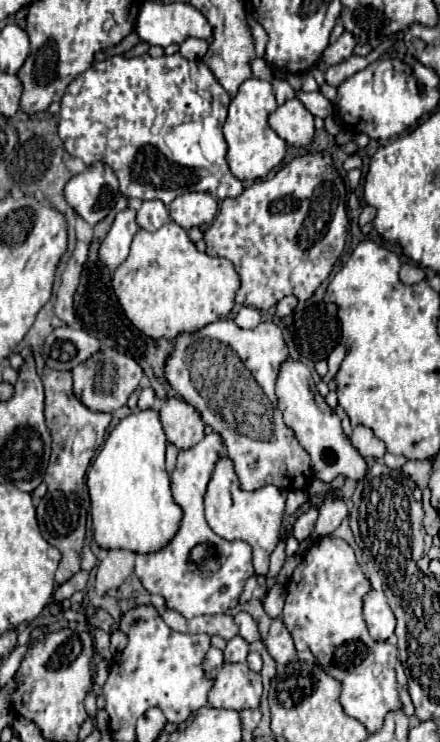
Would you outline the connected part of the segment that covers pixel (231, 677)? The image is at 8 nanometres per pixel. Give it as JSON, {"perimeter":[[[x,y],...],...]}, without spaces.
{"perimeter":[[[224,662],[214,678],[208,702],[214,708],[228,708],[242,712],[246,708],[258,708],[262,696],[262,678],[252,672],[248,664]]]}

